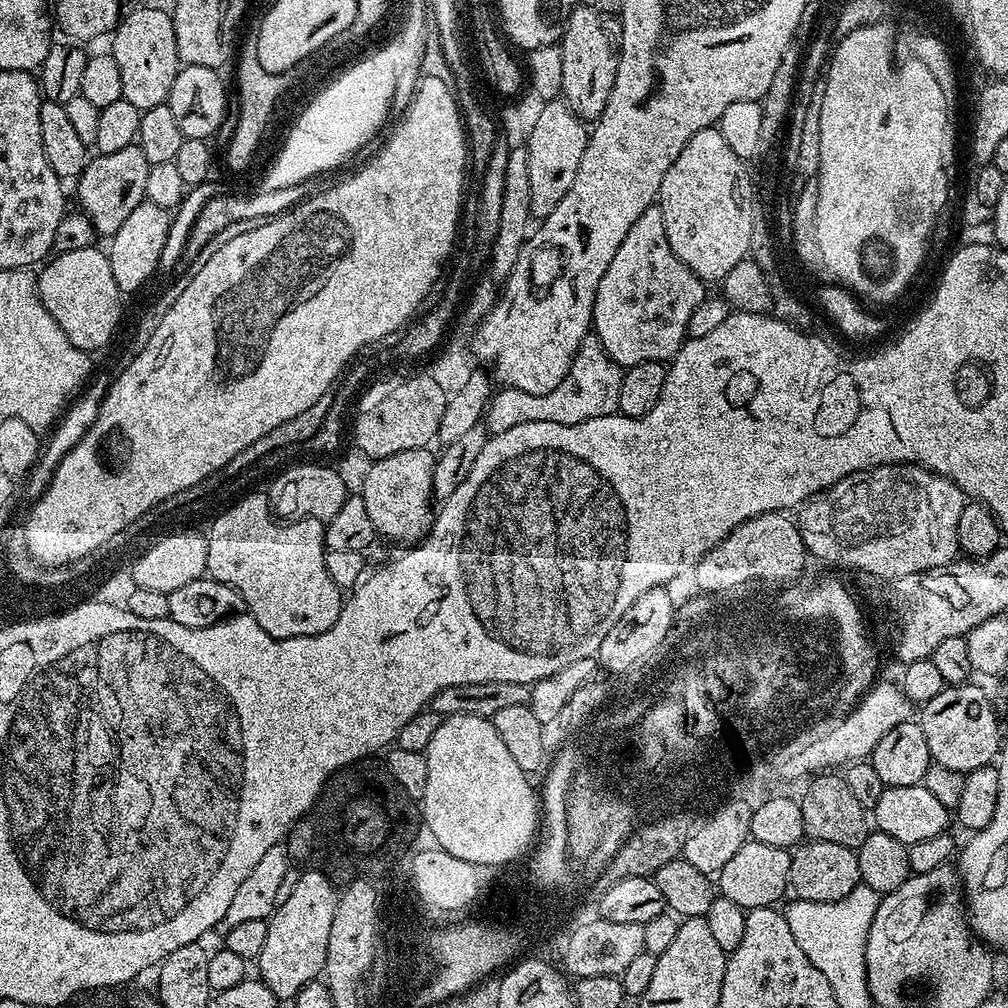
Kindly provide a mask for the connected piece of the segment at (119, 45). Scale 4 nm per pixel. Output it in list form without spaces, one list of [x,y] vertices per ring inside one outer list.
[[[136,8],[116,25],[111,40],[110,54],[114,62],[118,62],[118,70],[122,73],[123,100],[142,110],[165,103],[170,94],[170,86],[174,86],[174,78],[182,67],[171,11]]]

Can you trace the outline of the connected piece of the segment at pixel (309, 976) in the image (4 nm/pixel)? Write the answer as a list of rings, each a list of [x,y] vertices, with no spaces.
[[[304,870],[300,872],[290,898],[277,904],[276,911],[268,917],[266,942],[262,945],[258,961],[258,976],[276,995],[277,1001],[291,1001],[323,973],[326,942],[330,942],[330,926],[334,926],[337,899],[337,885],[328,877],[315,870]]]

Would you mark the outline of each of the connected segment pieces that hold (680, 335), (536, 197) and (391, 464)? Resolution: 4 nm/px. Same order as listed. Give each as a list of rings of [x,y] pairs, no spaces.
[[[650,207],[638,218],[638,222],[630,226],[626,238],[622,238],[622,246],[618,246],[618,254],[610,258],[610,266],[606,266],[602,282],[598,282],[591,331],[606,350],[606,354],[615,364],[620,365],[621,369],[627,370],[642,362],[671,361],[676,351],[684,345],[694,310],[698,310],[698,306],[704,301],[704,288],[705,281],[698,279],[676,257],[674,250],[670,250],[660,207]]]
[[[563,99],[547,101],[526,143],[530,158],[530,206],[533,217],[543,218],[551,214],[554,206],[562,202],[566,190],[570,190],[574,174],[578,174],[578,162],[582,162],[582,154],[588,145],[588,134],[585,121],[577,117]]]
[[[428,448],[402,450],[402,454],[390,454],[369,463],[362,495],[377,537],[397,540],[404,544],[400,546],[412,546],[427,536],[434,519],[432,479],[436,465],[436,456],[430,453]]]

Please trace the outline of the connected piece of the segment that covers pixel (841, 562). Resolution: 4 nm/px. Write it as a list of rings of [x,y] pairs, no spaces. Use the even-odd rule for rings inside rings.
[[[883,464],[842,478],[812,497],[799,509],[798,527],[813,561],[821,560],[832,568],[865,572],[868,576],[877,576],[881,582],[889,582],[906,574],[946,567],[957,559],[960,552],[958,518],[962,518],[965,503],[963,490],[947,476],[940,476],[920,464]]]

